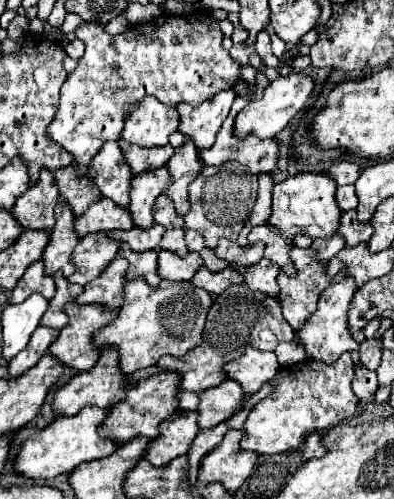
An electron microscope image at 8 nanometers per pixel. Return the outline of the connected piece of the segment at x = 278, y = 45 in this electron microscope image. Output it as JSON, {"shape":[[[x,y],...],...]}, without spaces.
{"shape":[[[267,23],[264,29],[270,35],[272,52],[278,58],[282,57],[282,55],[284,55],[285,43],[276,35],[276,33],[274,33],[270,23]]]}

